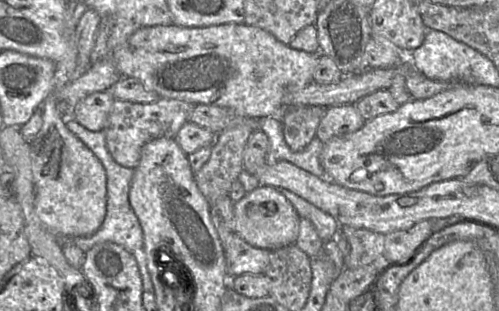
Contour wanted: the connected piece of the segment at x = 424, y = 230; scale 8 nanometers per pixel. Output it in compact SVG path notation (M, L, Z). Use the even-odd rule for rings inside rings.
M424 220L407 230L393 231L385 235L383 256L388 260L385 264L395 264L406 260L415 251L417 246L430 234L432 220Z

